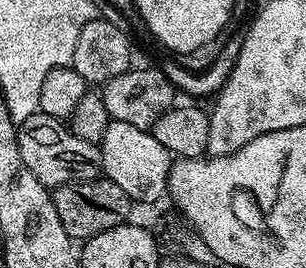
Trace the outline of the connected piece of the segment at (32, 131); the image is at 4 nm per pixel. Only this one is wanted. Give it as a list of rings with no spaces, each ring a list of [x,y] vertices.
[[[42,111],[35,112],[19,121],[16,129],[18,150],[22,150],[22,162],[30,166],[30,174],[43,184],[59,186],[95,180],[101,175],[100,149],[95,144],[78,138],[65,121],[48,116]]]

